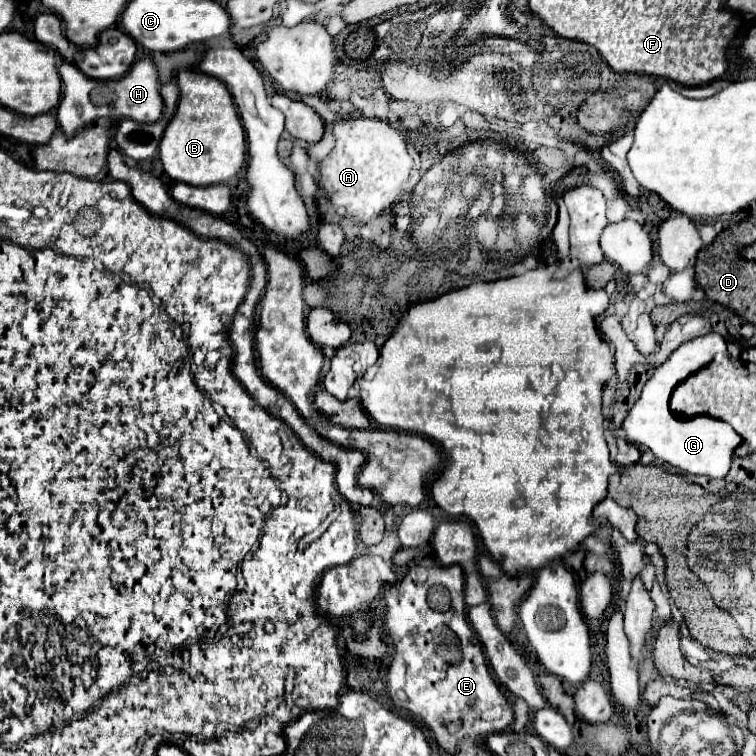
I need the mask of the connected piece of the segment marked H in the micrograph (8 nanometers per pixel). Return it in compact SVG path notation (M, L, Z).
M151 57L135 61L135 65L121 77L111 81L95 81L83 75L73 63L59 67L63 81L63 97L57 107L57 123L67 137L73 137L77 129L93 123L97 117L133 119L139 123L155 123L163 111L163 99L159 95L159 73Z

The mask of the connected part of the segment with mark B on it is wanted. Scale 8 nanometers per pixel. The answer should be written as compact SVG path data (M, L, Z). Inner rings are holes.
M181 71L177 83L181 91L179 105L159 145L163 169L171 179L195 187L227 183L247 165L245 129L233 97L219 79L199 71Z

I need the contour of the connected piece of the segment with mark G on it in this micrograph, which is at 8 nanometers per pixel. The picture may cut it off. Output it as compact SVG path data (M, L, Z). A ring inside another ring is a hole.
M707 333L703 337L683 343L669 357L667 363L663 363L655 369L655 375L647 381L641 397L629 409L627 419L623 421L623 429L631 443L647 447L659 461L681 469L681 473L723 479L729 473L733 451L743 441L743 437L739 433L735 433L735 429L727 421L707 417L707 415L705 417L695 415L689 419L681 419L675 413L671 413L671 409L669 409L669 397L675 391L675 387L679 383L683 383L689 375L693 375L701 367L705 367L705 365L701 365L701 361L697 361L697 347L727 347L727 343L717 333ZM697 363L699 363L699 367L697 367Z

